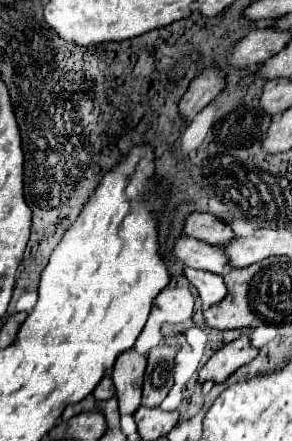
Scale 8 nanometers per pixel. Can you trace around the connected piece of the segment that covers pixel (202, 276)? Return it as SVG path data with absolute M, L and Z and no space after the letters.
M190 267L184 269L184 275L198 289L198 295L204 307L216 305L220 299L226 297L226 285L222 281L222 275L208 273L208 271L196 271Z

